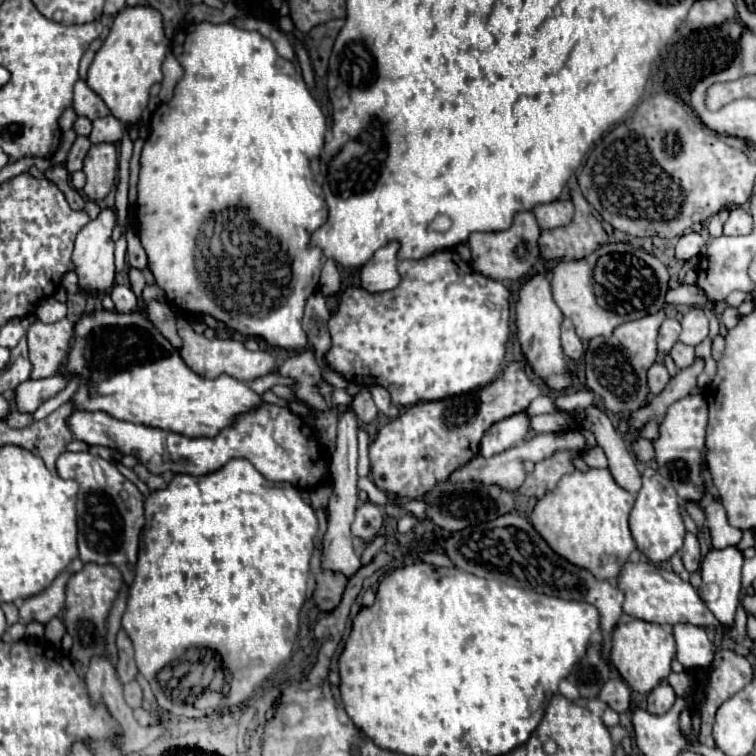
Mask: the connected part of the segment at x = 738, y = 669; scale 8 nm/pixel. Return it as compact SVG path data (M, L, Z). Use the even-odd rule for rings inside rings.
M717 649L713 663L705 669L705 675L703 699L697 707L701 717L701 731L697 739L707 747L715 747L712 726L716 711L723 701L727 701L753 681L753 667L735 651Z

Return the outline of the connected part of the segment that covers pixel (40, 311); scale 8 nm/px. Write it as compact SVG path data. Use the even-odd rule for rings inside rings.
M45 299L45 301L37 307L35 315L37 315L37 319L43 321L43 323L55 323L55 321L65 319L65 315L67 315L67 305L65 305L65 303L59 303L59 301L55 301L55 299Z

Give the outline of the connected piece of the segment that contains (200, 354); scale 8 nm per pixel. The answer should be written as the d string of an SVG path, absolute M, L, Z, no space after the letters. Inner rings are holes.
M179 321L177 323L177 329L179 329L179 337L183 339L183 349L179 349L179 353L183 355L183 361L185 365L195 371L197 375L205 377L205 379L215 379L219 377L221 373L229 375L229 377L235 377L243 383L249 383L261 375L267 375L267 373L273 373L277 367L275 367L275 359L265 353L265 351L249 351L245 349L245 345L241 341L233 341L233 339L207 339L205 335L197 335L191 325L187 321Z

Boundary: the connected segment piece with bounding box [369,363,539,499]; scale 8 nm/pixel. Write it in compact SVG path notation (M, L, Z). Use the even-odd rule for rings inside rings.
M509 363L505 367L505 371L501 373L501 377L497 377L495 381L491 381L489 385L485 385L481 389L475 389L475 391L469 391L469 393L463 393L457 397L449 397L443 401L423 401L423 403L411 405L397 419L387 423L377 433L375 441L369 447L371 475L373 475L375 485L387 493L397 495L397 497L421 499L439 481L445 481L455 469L459 469L461 465L465 465L469 459L473 459L479 453L479 441L481 441L483 433L493 423L507 419L515 413L523 413L537 395L539 395L539 387L535 383L531 383L523 365L521 363Z

